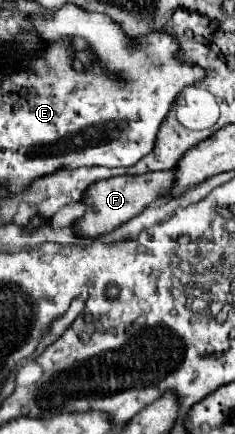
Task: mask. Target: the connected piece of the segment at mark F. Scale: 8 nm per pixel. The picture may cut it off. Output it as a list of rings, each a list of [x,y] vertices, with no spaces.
[[[173,168],[161,170],[161,172],[149,172],[149,174],[141,174],[141,176],[117,176],[117,178],[97,182],[89,188],[89,192],[85,196],[87,212],[81,220],[75,222],[75,230],[83,238],[95,238],[95,236],[107,234],[107,232],[115,230],[117,226],[121,226],[123,222],[127,222],[129,218],[133,218],[135,214],[143,212],[151,202],[167,198],[173,184],[175,184]]]

